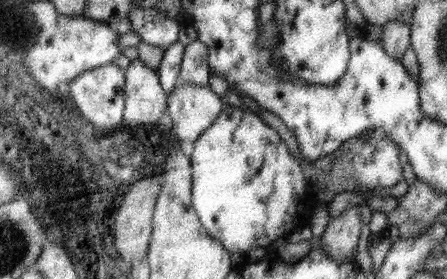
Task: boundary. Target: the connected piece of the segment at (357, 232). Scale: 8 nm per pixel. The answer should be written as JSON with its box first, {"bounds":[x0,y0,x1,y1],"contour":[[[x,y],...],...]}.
{"bounds":[321,200,367,263],"contour":[[[365,200],[345,209],[336,218],[329,217],[327,227],[321,236],[324,246],[322,250],[327,252],[332,260],[336,260],[336,263],[354,261],[352,252],[356,250],[360,242],[362,228],[367,221],[360,214],[360,206],[363,204]]]}

